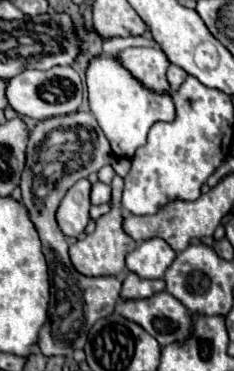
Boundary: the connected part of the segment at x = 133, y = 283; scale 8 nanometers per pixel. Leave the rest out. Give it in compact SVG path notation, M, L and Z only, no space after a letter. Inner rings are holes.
M128 272L128 276L122 282L120 298L122 300L142 300L142 298L150 298L162 290L164 290L162 280L146 280L146 278L140 278L140 276Z

